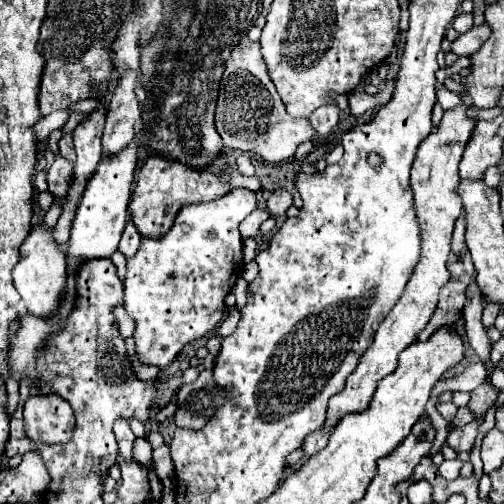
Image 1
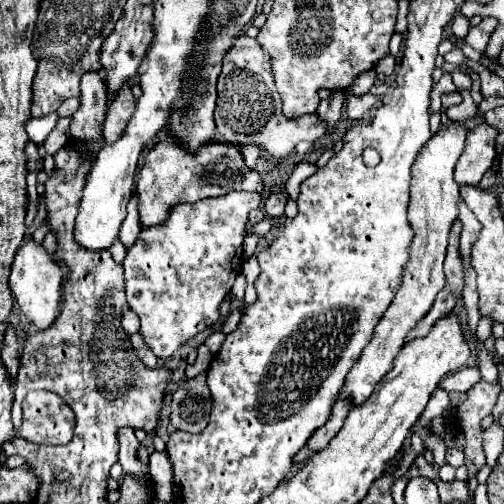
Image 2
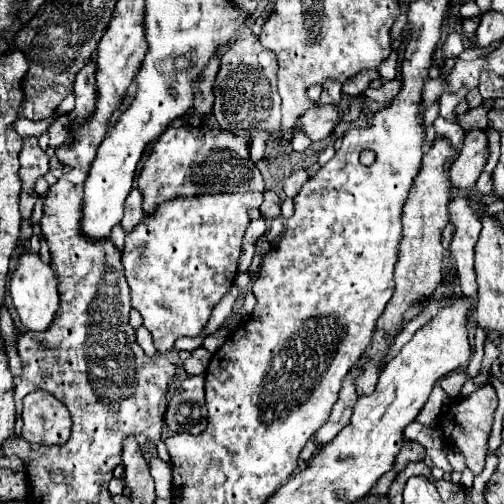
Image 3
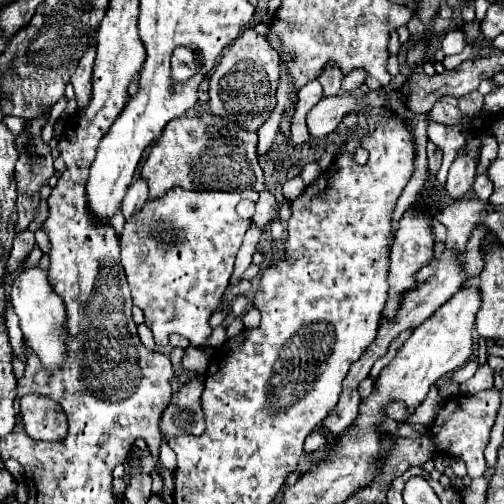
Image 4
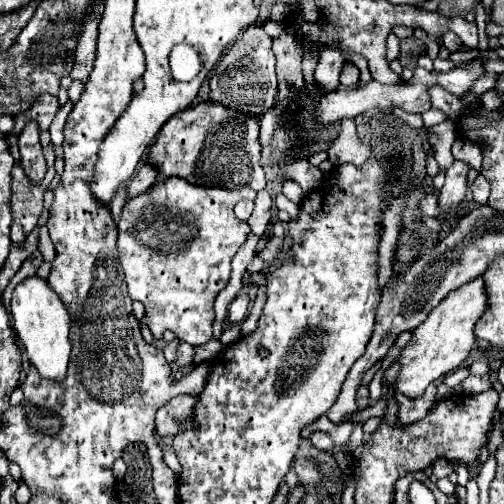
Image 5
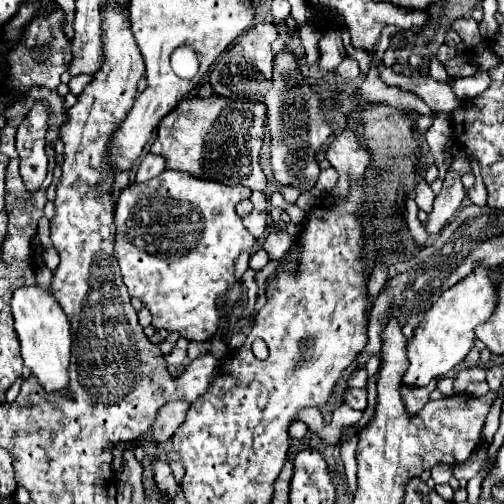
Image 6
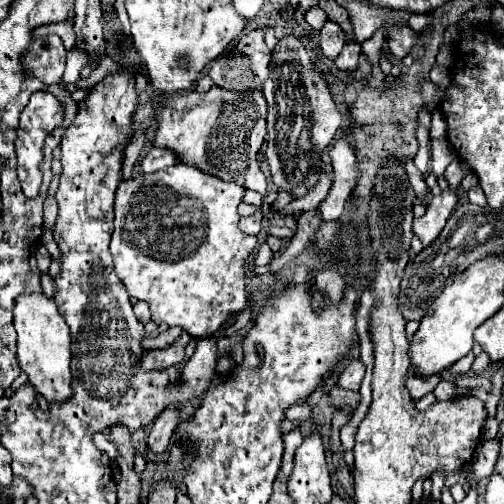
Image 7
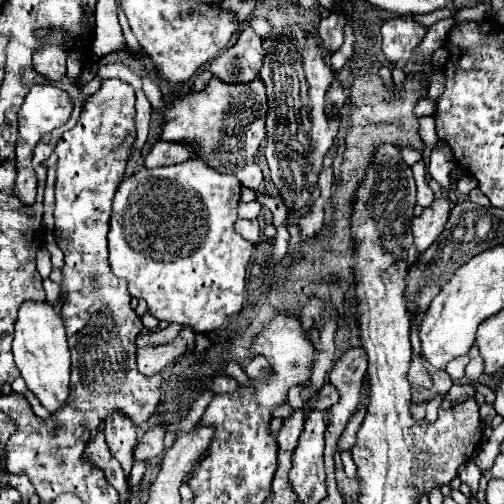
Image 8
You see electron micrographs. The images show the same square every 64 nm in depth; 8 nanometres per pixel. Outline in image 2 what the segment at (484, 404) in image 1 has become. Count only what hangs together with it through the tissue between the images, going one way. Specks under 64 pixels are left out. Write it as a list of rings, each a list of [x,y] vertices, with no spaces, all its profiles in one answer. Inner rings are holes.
[[[480,380],[470,388],[466,402],[460,404],[454,412],[456,430],[464,436],[464,454],[478,470],[486,464],[486,456],[482,450],[482,420],[492,414],[498,392],[500,384],[488,384]]]

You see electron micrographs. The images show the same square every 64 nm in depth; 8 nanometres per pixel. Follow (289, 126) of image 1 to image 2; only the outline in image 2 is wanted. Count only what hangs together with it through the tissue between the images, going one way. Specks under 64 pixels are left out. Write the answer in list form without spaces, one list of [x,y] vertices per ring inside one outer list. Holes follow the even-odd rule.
[[[246,34],[238,36],[232,48],[226,52],[222,60],[222,72],[218,76],[218,104],[214,110],[216,128],[226,142],[258,142],[264,146],[272,156],[282,158],[294,150],[300,140],[316,142],[326,136],[328,128],[320,124],[320,116],[308,114],[304,118],[286,120],[282,114],[282,100],[274,86],[272,76],[272,60],[260,48],[256,38]]]

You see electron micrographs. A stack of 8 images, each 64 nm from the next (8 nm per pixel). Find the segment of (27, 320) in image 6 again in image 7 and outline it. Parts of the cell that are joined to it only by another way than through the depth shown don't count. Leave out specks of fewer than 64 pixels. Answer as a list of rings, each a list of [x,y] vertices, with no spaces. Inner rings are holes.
[[[26,294],[18,296],[14,304],[14,328],[18,332],[16,358],[22,372],[28,374],[28,382],[36,388],[40,396],[44,396],[50,404],[64,402],[72,396],[70,388],[70,328],[62,314],[56,308],[52,298],[44,294]]]

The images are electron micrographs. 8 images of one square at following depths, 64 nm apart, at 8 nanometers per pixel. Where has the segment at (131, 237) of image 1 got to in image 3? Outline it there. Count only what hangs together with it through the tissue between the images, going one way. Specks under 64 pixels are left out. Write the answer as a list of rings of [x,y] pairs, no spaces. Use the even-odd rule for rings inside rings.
[[[132,188],[128,200],[126,200],[126,208],[124,208],[124,218],[122,218],[122,226],[126,232],[130,232],[142,218],[144,218],[144,210],[142,210],[142,198],[138,188]]]

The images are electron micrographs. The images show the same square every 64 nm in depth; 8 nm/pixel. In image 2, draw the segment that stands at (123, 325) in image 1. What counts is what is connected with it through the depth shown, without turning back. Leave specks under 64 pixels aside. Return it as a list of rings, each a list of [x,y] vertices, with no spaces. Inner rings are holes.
[[[128,310],[122,314],[122,327],[130,335],[138,332],[140,327],[139,317],[132,311]]]

